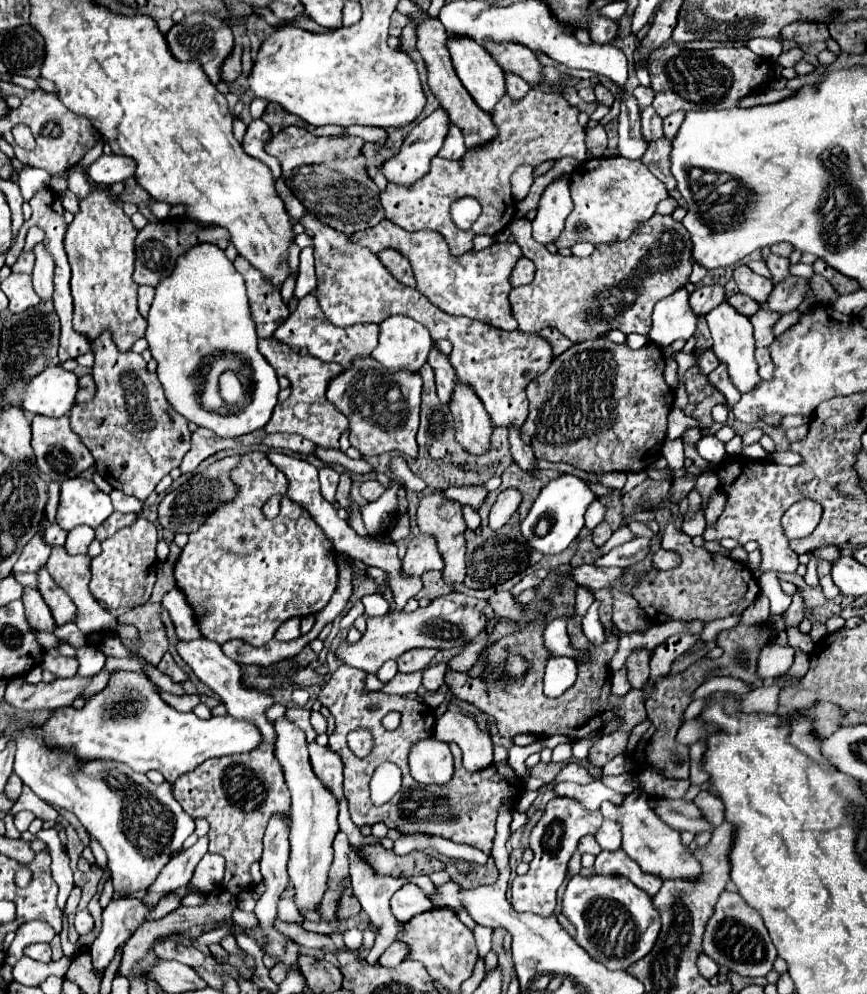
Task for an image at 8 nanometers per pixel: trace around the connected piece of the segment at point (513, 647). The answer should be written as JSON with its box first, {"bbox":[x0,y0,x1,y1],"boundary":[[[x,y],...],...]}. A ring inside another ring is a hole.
{"bbox":[445,620,645,766],"boundary":[[[569,620],[567,624],[569,628],[569,638],[571,638],[571,646],[575,648],[585,648],[593,654],[593,662],[591,664],[579,664],[579,676],[577,682],[569,688],[569,692],[561,694],[559,698],[547,698],[541,692],[541,684],[543,684],[543,672],[545,672],[545,662],[551,656],[545,646],[543,646],[543,638],[541,638],[541,630],[543,626],[531,626],[527,630],[519,630],[519,634],[507,636],[503,640],[499,640],[497,644],[493,644],[491,648],[483,648],[483,652],[479,654],[479,658],[485,660],[485,668],[487,666],[499,666],[499,662],[503,662],[503,658],[509,658],[511,654],[519,654],[527,660],[527,664],[531,666],[531,670],[527,670],[527,678],[519,678],[519,682],[483,682],[483,676],[469,676],[469,670],[465,672],[457,672],[447,668],[445,672],[445,684],[449,686],[449,690],[477,706],[479,710],[483,710],[485,714],[493,716],[497,720],[499,726],[499,734],[513,740],[519,734],[533,734],[533,736],[553,736],[553,734],[571,734],[575,740],[579,738],[589,738],[589,736],[601,736],[601,740],[591,748],[589,752],[589,762],[593,766],[605,766],[609,760],[613,760],[615,756],[625,752],[627,746],[627,738],[633,726],[637,726],[639,722],[645,720],[645,706],[643,706],[643,690],[629,690],[623,698],[613,696],[611,694],[611,680],[609,680],[609,670],[607,670],[607,662],[613,658],[619,638],[615,634],[607,634],[607,642],[601,648],[595,648],[587,642],[587,638],[583,636],[583,630],[579,624],[575,624],[573,620]],[[613,718],[621,718],[623,724],[617,732],[613,734],[603,734],[601,726],[607,724]],[[591,720],[591,728],[583,728],[587,722]]]}

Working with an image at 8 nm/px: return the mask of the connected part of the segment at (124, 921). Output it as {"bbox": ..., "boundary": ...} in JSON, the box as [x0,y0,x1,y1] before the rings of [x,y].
{"bbox":[91,896,153,972],"boundary":[[[131,896],[113,898],[107,908],[103,908],[103,928],[91,944],[93,966],[97,970],[105,972],[115,956],[115,950],[131,938],[131,934],[147,920],[151,910],[153,908],[149,908],[143,900]]]}

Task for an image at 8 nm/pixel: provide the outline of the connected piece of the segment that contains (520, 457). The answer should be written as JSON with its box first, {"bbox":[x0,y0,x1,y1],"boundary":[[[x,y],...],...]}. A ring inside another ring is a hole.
{"bbox":[507,426,535,472],"boundary":[[[507,426],[509,430],[509,444],[511,444],[511,454],[517,462],[517,466],[521,470],[527,470],[527,472],[533,472],[535,470],[535,456],[531,452],[531,446],[527,446],[523,440],[521,440],[521,428],[519,430],[511,430],[511,426]]]}

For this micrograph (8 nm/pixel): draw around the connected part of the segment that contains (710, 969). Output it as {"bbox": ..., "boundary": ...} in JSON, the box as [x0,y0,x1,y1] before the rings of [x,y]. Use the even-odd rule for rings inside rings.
{"bbox":[697,954,719,978],"boundary":[[[699,954],[699,958],[697,958],[697,968],[699,968],[699,972],[701,972],[701,976],[703,978],[713,978],[713,976],[717,976],[717,970],[719,970],[719,966],[709,958],[709,956],[705,956],[705,954]]]}

